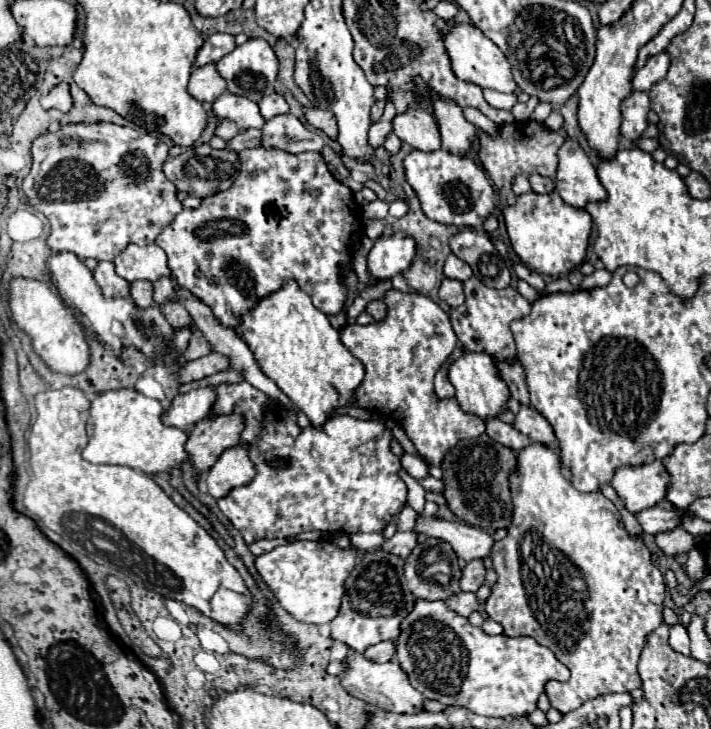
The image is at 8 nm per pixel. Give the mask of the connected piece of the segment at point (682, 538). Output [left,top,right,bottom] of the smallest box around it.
[656,528,694,558]

